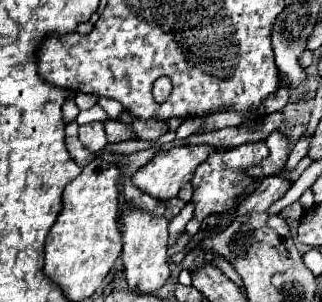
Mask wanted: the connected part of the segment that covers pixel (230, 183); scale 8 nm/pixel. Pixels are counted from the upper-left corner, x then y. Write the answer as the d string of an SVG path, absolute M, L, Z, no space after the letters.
M265 139L257 143L243 143L233 149L213 149L213 153L209 153L209 157L195 169L195 175L191 179L191 185L193 185L191 203L195 205L195 213L193 213L193 219L187 223L185 231L189 235L195 235L201 227L201 221L207 215L229 211L235 205L235 201L245 193L245 189L255 183L255 179L247 175L247 169L253 165L259 165L267 157L269 157L269 147L265 145Z

